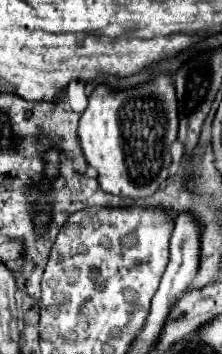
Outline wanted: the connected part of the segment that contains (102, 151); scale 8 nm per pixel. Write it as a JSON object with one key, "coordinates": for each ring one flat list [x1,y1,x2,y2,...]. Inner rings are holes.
{"coordinates":[[160,75,152,83,132,91,112,91,106,85,98,85,90,97,88,109,80,117,78,139,86,161,98,171,100,189,112,195,144,199,156,193,158,185,168,177,170,171,170,147,178,135,178,111,176,93,170,75]]}

